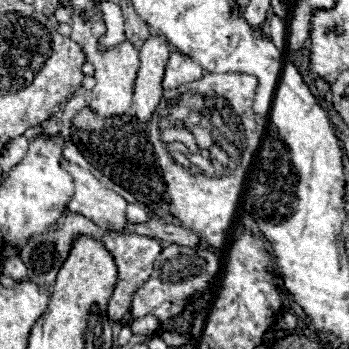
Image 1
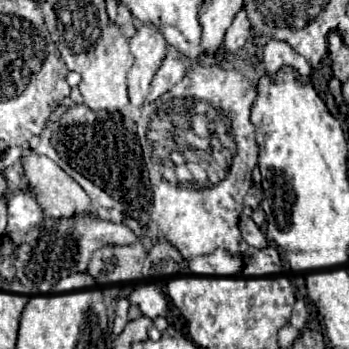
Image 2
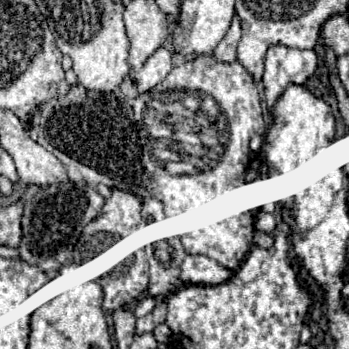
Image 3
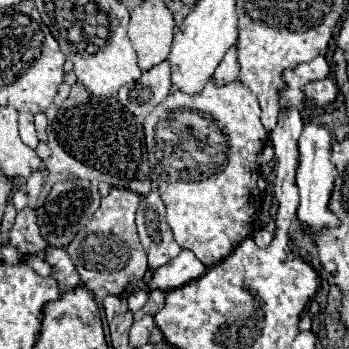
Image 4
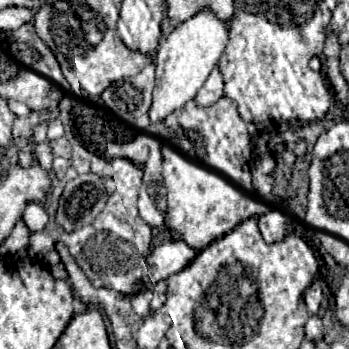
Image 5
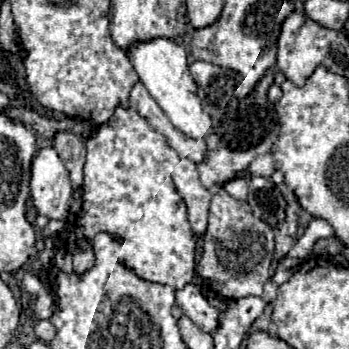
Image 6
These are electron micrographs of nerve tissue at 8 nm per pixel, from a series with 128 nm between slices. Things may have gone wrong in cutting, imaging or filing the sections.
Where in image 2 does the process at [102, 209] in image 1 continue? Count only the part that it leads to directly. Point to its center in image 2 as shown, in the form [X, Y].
[57, 194]

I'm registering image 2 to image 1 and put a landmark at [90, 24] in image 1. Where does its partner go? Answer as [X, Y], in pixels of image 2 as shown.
[80, 28]

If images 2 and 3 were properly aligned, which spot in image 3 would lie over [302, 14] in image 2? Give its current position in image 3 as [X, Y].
[295, 0]

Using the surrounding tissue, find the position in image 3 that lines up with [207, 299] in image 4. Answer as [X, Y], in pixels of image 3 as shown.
[213, 310]

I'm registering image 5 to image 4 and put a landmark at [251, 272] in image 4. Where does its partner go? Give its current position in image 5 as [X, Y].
[254, 252]

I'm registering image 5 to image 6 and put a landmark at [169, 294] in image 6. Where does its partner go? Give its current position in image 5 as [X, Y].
[177, 266]

